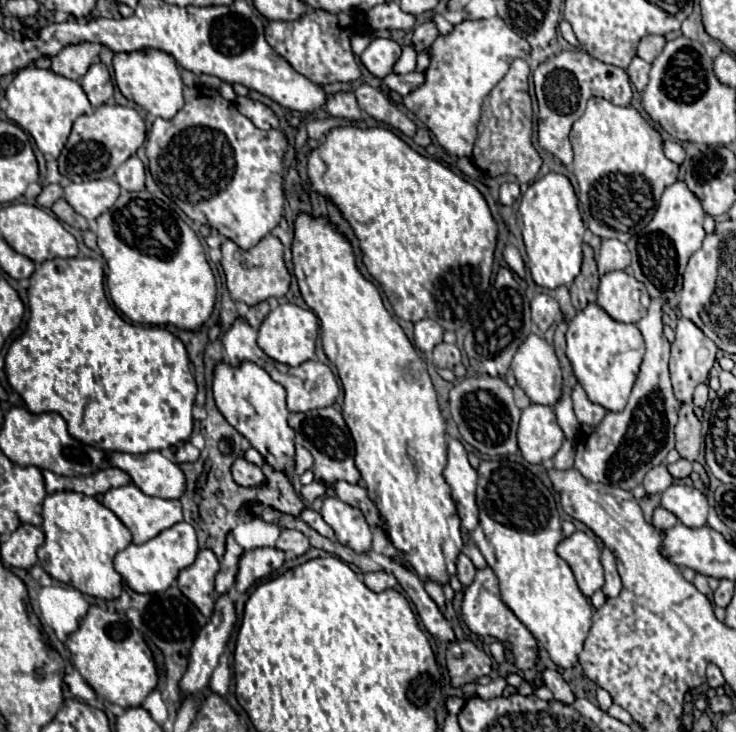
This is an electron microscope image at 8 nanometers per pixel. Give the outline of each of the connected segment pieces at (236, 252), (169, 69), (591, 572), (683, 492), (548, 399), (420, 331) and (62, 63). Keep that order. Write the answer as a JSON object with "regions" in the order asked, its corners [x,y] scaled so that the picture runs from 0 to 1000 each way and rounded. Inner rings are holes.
{"regions":[[[[364,320],[344,337],[344,342],[336,342],[336,344],[327,342],[319,331],[306,328],[300,336],[300,344],[303,344],[300,363],[306,369],[308,393],[319,413],[333,413],[336,418],[346,418],[368,404],[382,407],[390,402],[395,388],[395,374],[390,372],[386,358],[386,336],[376,324]]],[[[208,66],[159,71],[154,74],[154,96],[164,128],[173,137],[183,139],[189,148],[197,148],[202,156],[230,164],[249,148],[249,109],[240,96],[240,85],[232,74]]],[[[779,727],[757,743],[757,757],[776,773],[789,809],[803,817],[806,809],[819,803],[817,754],[806,735],[795,727]]],[[[912,661],[898,675],[898,691],[914,699],[936,721],[950,721],[961,716],[961,699],[963,699],[961,678],[942,664]]],[[[721,456],[705,473],[694,495],[694,508],[724,552],[751,557],[760,549],[765,536],[762,503],[751,473],[743,470],[740,462]]],[[[591,437],[564,440],[564,473],[583,484],[594,470],[602,467],[602,448]]],[[[110,57],[99,63],[88,63],[69,85],[69,96],[80,104],[96,107],[96,109],[110,109],[118,93],[126,87],[126,82],[137,71],[137,60],[126,57]]]]}

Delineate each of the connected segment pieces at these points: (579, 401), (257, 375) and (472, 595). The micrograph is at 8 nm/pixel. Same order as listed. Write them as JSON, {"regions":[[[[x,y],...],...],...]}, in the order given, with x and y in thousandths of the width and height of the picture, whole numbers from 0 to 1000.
{"regions":[[[[787,522],[776,530],[776,544],[779,544],[781,568],[789,579],[814,579],[814,574],[822,568],[822,557],[803,549]]],[[[306,495],[295,497],[289,538],[295,557],[303,563],[306,574],[325,587],[338,607],[355,617],[363,634],[376,642],[398,650],[401,642],[401,587],[390,579],[393,560],[387,552],[387,530],[376,525],[355,500],[344,495],[330,495],[325,503],[317,503]]],[[[659,773],[656,779],[648,779],[643,795],[629,806],[626,839],[629,839],[629,847],[632,847],[632,852],[637,855],[640,863],[654,866],[654,869],[667,866],[675,874],[692,874],[694,883],[697,883],[697,893],[700,893],[700,910],[705,915],[719,915],[719,913],[727,910],[730,877],[727,877],[724,866],[708,852],[708,847],[681,820],[678,801],[675,801],[675,787],[670,784],[670,779],[664,773]]]]}

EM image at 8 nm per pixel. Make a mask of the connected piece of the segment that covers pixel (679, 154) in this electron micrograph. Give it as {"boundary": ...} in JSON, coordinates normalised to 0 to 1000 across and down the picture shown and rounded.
{"boundary":[[[904,194],[904,213],[920,224],[928,224],[931,205],[920,194]]]}

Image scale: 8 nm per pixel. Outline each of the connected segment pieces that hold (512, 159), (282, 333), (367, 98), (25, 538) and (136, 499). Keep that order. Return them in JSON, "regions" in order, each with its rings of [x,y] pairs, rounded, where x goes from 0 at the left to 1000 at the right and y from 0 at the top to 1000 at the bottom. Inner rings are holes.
{"regions":[[[[700,82],[692,93],[692,98],[683,104],[683,109],[664,126],[662,137],[656,139],[656,156],[651,167],[651,183],[643,202],[643,224],[659,235],[662,240],[678,240],[678,238],[697,238],[708,251],[724,249],[738,219],[732,208],[727,205],[721,186],[724,186],[724,148],[721,148],[721,131],[719,131],[719,90],[713,82]]],[[[382,415],[379,421],[368,423],[365,432],[357,437],[352,448],[352,473],[355,478],[368,486],[376,495],[385,495],[390,500],[406,500],[417,492],[431,492],[428,486],[428,467],[431,467],[431,451],[433,440],[431,432],[423,423],[414,423],[404,415]]],[[[490,115],[482,123],[482,131],[485,131],[488,148],[496,156],[501,156],[504,161],[510,161],[512,167],[520,167],[526,172],[539,175],[550,186],[558,186],[558,189],[564,186],[567,169],[548,150],[542,150],[534,139],[529,139],[515,120],[507,120],[501,115]]],[[[31,716],[7,740],[1,740],[1,765],[18,776],[39,779],[50,768],[50,749],[61,732],[56,721]]],[[[173,661],[173,664],[162,664],[162,667],[148,669],[140,678],[140,689],[178,724],[181,743],[197,743],[200,738],[211,735],[221,724],[227,724],[235,716],[249,710],[247,690],[243,683],[221,683],[221,680],[200,678],[183,661]]]]}

